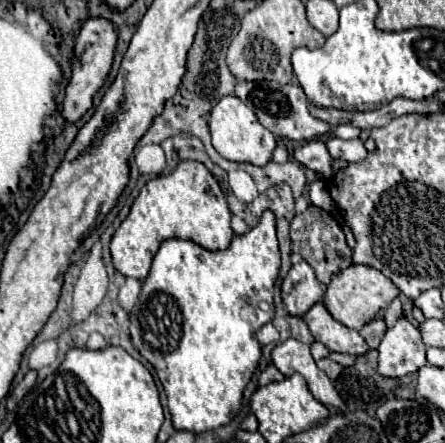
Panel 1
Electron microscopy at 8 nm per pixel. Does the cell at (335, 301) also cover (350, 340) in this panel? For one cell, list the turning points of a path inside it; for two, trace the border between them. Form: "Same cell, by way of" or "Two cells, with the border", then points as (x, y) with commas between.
Two cells, with the border (323, 301), (328, 312), (338, 322), (341, 322), (348, 328), (359, 331)

